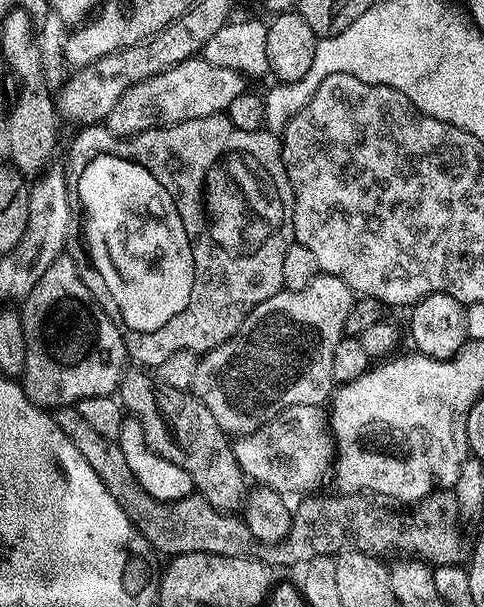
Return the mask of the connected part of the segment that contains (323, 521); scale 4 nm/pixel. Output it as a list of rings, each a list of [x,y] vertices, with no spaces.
[[[67,406],[64,408],[53,409],[52,412],[56,426],[64,430],[64,435],[68,437],[68,442],[80,450],[84,462],[100,474],[100,482],[108,486],[108,494],[120,502],[124,514],[128,514],[137,528],[142,531],[144,538],[150,543],[155,553],[162,554],[167,552],[167,557],[183,556],[193,552],[207,552],[217,556],[248,556],[255,560],[263,560],[265,564],[271,566],[289,566],[296,562],[308,562],[321,556],[337,557],[339,552],[363,552],[369,556],[386,558],[389,552],[399,552],[398,556],[402,558],[413,558],[415,560],[425,561],[427,565],[437,566],[440,564],[462,564],[468,556],[468,540],[462,533],[463,521],[460,519],[460,513],[457,506],[457,499],[453,491],[439,490],[432,496],[427,496],[413,510],[406,510],[403,516],[393,516],[386,508],[381,508],[377,499],[371,498],[366,494],[333,494],[334,496],[314,496],[302,498],[302,500],[293,509],[294,527],[286,539],[279,544],[262,544],[256,534],[246,525],[245,519],[241,515],[221,512],[216,510],[204,497],[197,494],[185,496],[174,502],[162,502],[152,498],[136,478],[132,478],[132,470],[128,470],[128,461],[124,459],[124,454],[120,450],[117,442],[103,438],[99,432],[84,418],[80,418],[77,407]]]

